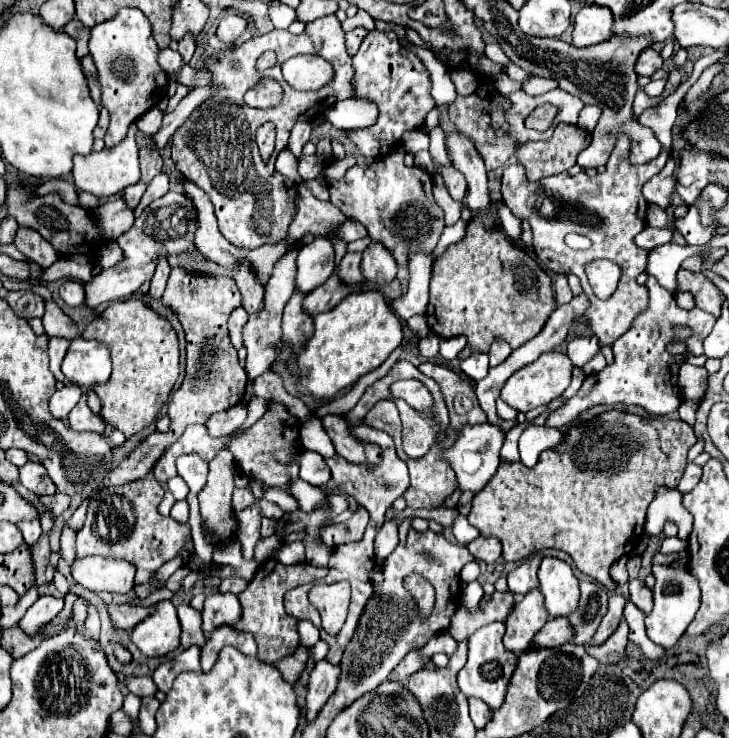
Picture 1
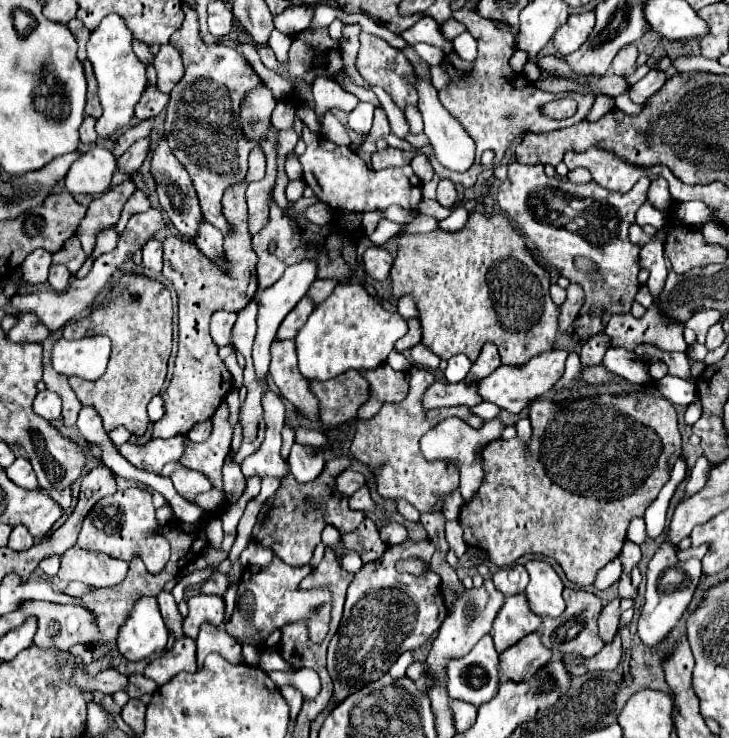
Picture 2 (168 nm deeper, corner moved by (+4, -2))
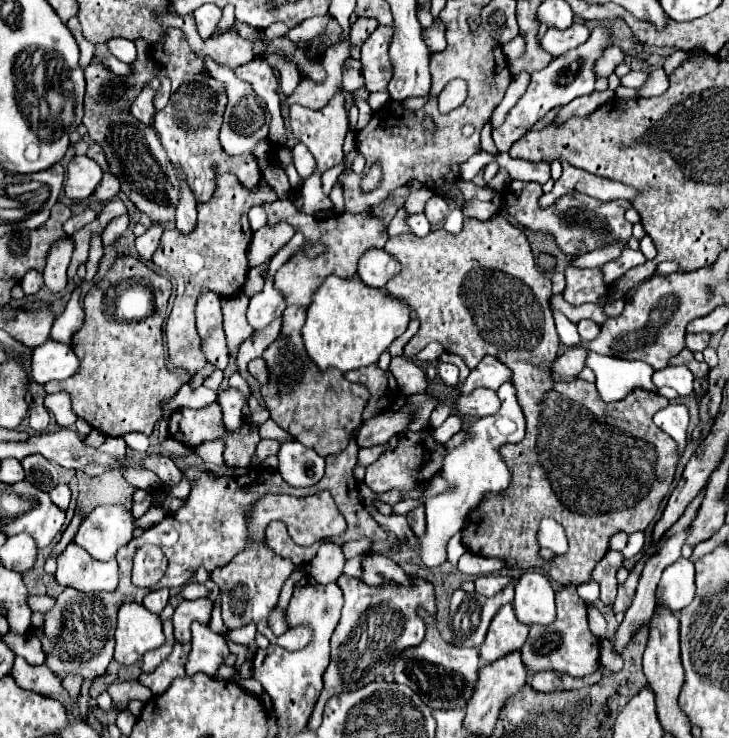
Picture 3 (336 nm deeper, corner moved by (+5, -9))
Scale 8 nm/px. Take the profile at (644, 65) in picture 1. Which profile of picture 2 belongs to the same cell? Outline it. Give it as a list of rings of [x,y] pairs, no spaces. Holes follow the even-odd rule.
[[[627,45],[623,47],[617,57],[613,59],[611,67],[613,67],[613,73],[615,75],[621,75],[621,77],[627,77],[631,73],[635,73],[637,69],[637,57],[639,57],[639,51],[635,45]]]

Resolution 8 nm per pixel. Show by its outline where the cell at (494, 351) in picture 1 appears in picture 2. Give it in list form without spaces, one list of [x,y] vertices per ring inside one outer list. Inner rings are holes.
[[[485,343],[483,349],[481,349],[479,359],[473,363],[473,367],[467,375],[467,381],[475,381],[475,379],[483,379],[483,377],[491,375],[499,365],[501,365],[499,349],[493,343]]]

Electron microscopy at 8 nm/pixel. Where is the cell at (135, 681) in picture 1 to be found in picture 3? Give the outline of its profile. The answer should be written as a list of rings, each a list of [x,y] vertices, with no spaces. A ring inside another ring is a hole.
[[[14,658],[14,666],[10,670],[10,676],[26,690],[46,694],[46,696],[60,696],[64,694],[62,682],[50,674],[50,670],[42,666],[30,666],[24,658]]]

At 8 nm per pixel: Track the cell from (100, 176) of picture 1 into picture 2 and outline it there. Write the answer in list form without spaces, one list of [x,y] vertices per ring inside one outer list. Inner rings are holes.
[[[103,147],[87,151],[65,175],[65,187],[71,195],[101,195],[111,187],[117,171],[117,157]]]

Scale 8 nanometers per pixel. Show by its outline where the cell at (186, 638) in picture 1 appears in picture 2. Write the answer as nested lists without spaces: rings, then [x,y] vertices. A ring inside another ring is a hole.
[[[161,591],[161,593],[157,595],[157,601],[159,601],[159,609],[161,609],[161,615],[163,615],[163,621],[165,621],[165,625],[169,627],[169,631],[173,633],[173,637],[175,637],[175,639],[185,637],[185,635],[183,635],[183,617],[181,617],[181,613],[179,613],[179,609],[177,609],[177,603],[175,603],[173,595]]]

